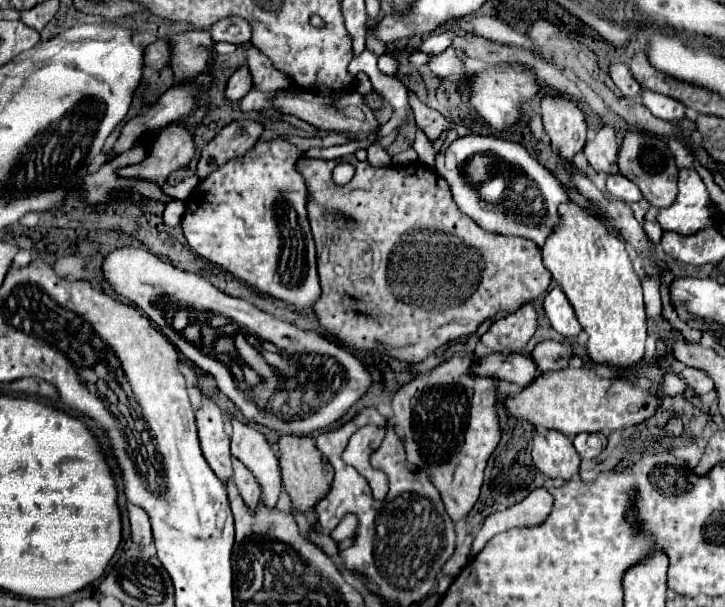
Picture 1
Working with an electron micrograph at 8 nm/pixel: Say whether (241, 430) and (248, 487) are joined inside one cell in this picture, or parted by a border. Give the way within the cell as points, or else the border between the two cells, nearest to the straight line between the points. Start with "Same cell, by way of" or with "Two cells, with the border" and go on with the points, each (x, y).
Two cells, with the border (232, 458), (243, 462), (248, 467), (248, 470), (250, 470), (251, 475), (258, 480), (259, 487), (262, 489), (262, 499)

